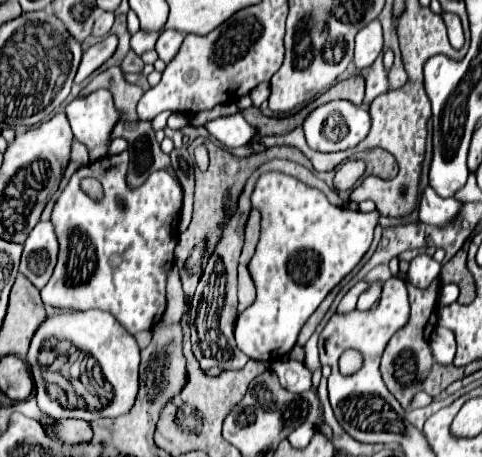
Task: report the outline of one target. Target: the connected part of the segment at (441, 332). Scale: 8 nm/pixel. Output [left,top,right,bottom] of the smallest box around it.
[429,326,455,364]

